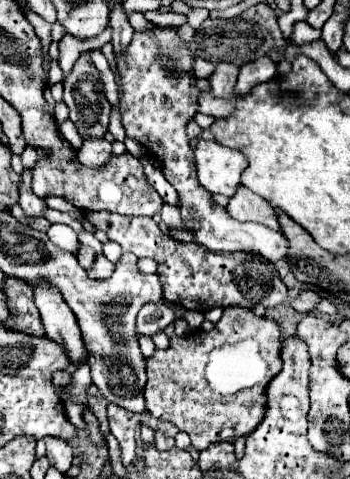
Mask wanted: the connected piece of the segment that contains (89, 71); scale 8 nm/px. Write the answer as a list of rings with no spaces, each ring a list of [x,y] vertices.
[[[89,51],[81,53],[79,61],[75,63],[75,69],[71,71],[71,77],[67,77],[67,81],[63,83],[65,87],[65,97],[63,101],[69,107],[69,119],[75,123],[81,139],[103,139],[107,133],[107,125],[109,125],[109,115],[111,115],[111,105],[103,93],[103,83],[101,83],[101,75],[97,71],[97,67],[91,63]]]

